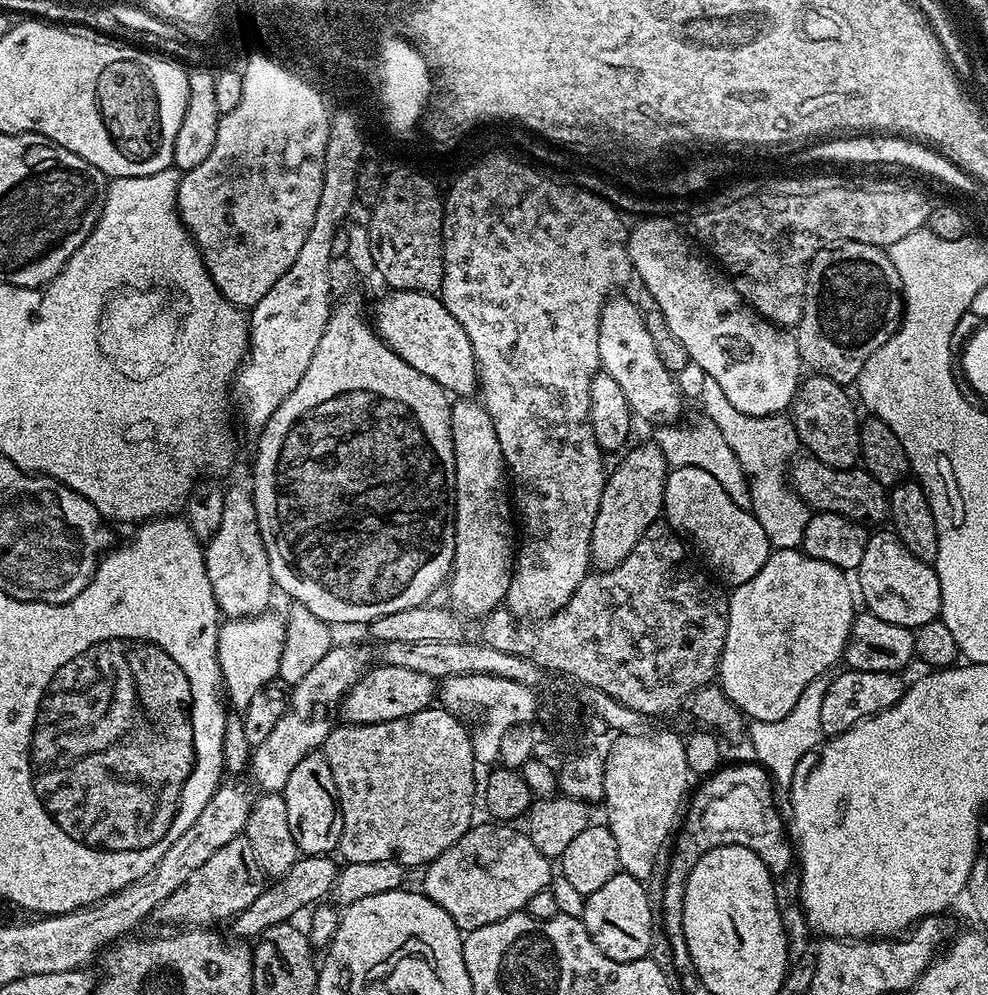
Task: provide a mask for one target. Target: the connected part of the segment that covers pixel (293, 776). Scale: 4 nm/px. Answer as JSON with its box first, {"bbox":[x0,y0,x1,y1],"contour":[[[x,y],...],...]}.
{"bbox":[282,754,342,856],"contour":[[[313,754],[302,758],[302,762],[298,762],[294,770],[290,770],[290,778],[286,778],[282,786],[282,795],[286,802],[286,818],[290,818],[290,834],[294,834],[297,853],[304,856],[326,856],[335,853],[339,849],[342,838],[342,814],[336,797],[334,774],[330,774],[330,766],[323,755]]]}

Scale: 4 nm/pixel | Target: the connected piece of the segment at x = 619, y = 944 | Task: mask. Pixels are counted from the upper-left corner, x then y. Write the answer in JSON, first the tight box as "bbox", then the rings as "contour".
{"bbox":[582,870,652,962],"contour":[[[621,870],[586,897],[582,919],[594,946],[598,946],[606,958],[630,962],[643,960],[651,953],[648,951],[652,948],[652,904],[644,887],[641,881]]]}

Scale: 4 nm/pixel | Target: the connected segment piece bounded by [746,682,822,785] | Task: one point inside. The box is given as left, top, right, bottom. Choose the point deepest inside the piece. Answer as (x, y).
(779, 745)

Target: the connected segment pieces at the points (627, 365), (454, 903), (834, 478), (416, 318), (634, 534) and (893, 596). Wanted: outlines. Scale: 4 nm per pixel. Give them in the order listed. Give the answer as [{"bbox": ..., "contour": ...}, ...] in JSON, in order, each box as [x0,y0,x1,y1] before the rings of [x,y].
[{"bbox":[598,294,680,426],"contour":[[[624,294],[609,296],[604,304],[598,326],[598,354],[600,367],[614,382],[618,382],[622,394],[626,394],[626,402],[630,402],[633,417],[649,420],[652,426],[675,425],[680,416],[680,388],[676,385],[677,377],[662,366],[662,358],[658,358],[658,350],[654,350],[654,341],[650,338],[650,330],[646,330],[644,312],[639,303],[633,302]]]},{"bbox":[423,823,554,933],"contour":[[[487,823],[469,828],[450,850],[438,854],[438,858],[423,869],[424,895],[442,906],[465,933],[525,911],[530,898],[545,891],[554,877],[553,861],[535,849],[527,831]]]},{"bbox":[790,455,889,526],"contour":[[[801,455],[801,460],[791,465],[790,487],[809,509],[816,512],[833,512],[852,520],[855,524],[880,526],[889,519],[888,492],[862,466],[835,468],[818,462],[812,456]]]},{"bbox":[374,291,477,398],"contour":[[[393,291],[376,304],[374,327],[384,343],[405,360],[418,374],[434,378],[438,386],[456,398],[468,398],[477,391],[476,359],[466,338],[466,330],[458,326],[458,318],[446,310],[439,295],[431,292]]]},{"bbox":[590,442,670,570],"contour":[[[648,442],[638,445],[637,448],[629,447],[619,460],[620,465],[613,472],[611,469],[604,481],[602,498],[598,502],[598,518],[594,518],[594,530],[590,538],[591,563],[600,570],[607,570],[622,563],[636,549],[636,543],[643,540],[649,529],[655,525],[652,523],[656,519],[658,521],[661,519],[664,510],[664,483],[670,467],[659,446],[654,442]]]},{"bbox":[854,530,942,630],"contour":[[[884,530],[873,531],[876,533],[868,536],[862,562],[854,572],[859,599],[860,596],[864,599],[863,607],[873,616],[882,618],[882,622],[894,622],[894,626],[915,630],[929,624],[942,612],[942,581],[936,577],[935,567],[914,558],[891,531],[880,531]]]}]

